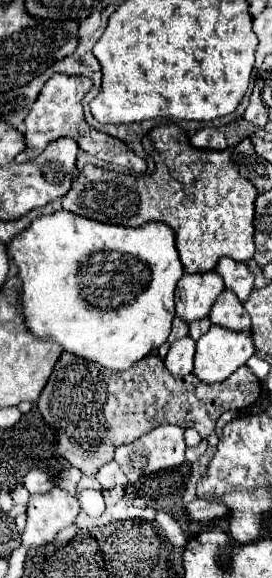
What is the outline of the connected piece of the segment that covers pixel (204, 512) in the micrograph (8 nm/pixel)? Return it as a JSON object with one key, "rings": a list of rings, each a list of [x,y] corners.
{"rings":[[[195,499],[189,507],[187,507],[189,515],[197,521],[213,521],[223,517],[229,509],[225,507],[225,503],[219,501],[207,501],[207,499]]]}

